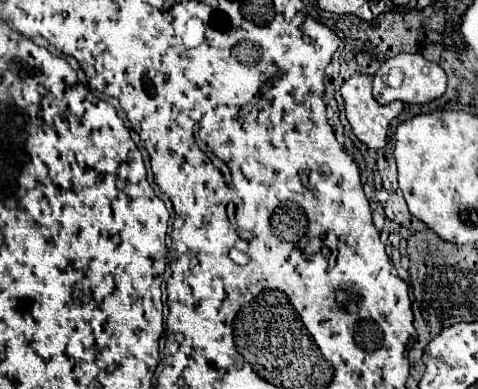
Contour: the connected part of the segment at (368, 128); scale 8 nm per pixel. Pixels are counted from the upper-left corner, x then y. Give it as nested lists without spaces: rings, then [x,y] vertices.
[[[353,75],[341,87],[347,121],[355,137],[369,149],[383,149],[387,145],[389,123],[403,111],[401,101],[379,105],[371,95],[371,77]]]

